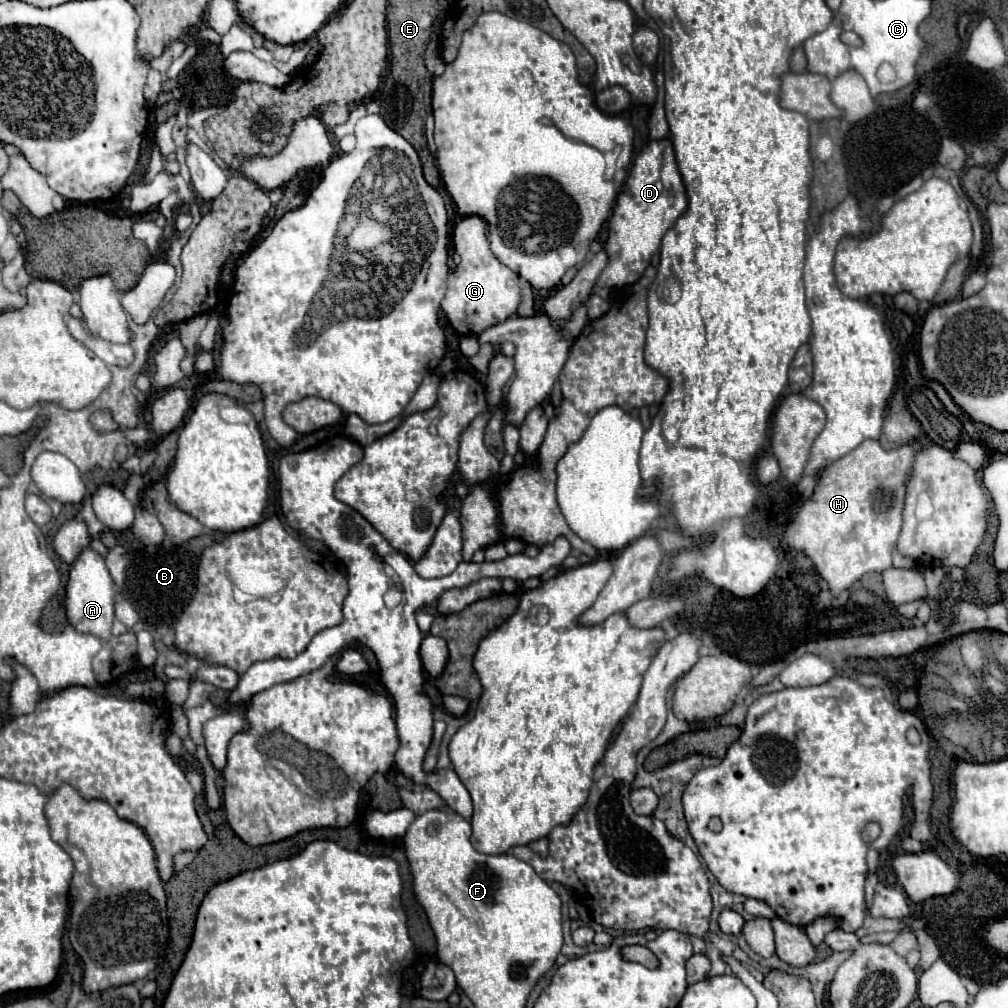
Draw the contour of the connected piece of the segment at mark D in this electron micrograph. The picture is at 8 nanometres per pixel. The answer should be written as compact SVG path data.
M670 138L650 142L634 160L634 166L626 178L626 184L616 200L612 218L608 222L608 266L596 280L598 286L628 286L634 284L650 264L650 258L658 252L660 240L674 226L674 222L686 212L688 198L678 164L674 158L674 148Z

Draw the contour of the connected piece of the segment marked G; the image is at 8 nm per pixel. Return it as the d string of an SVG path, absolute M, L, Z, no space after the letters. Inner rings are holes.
M465 216L453 229L454 249L460 254L460 264L448 278L448 290L442 300L442 310L458 334L480 334L482 330L502 324L520 304L520 282L508 266L500 264L488 246L486 222L478 216Z

